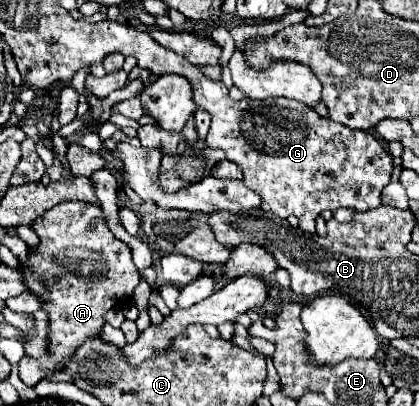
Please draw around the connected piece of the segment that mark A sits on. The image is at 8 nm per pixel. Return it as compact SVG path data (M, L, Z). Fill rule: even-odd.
M57 204L45 212L45 216L39 216L31 228L39 236L39 244L29 248L27 270L29 274L41 276L49 290L47 300L39 298L41 310L45 310L49 318L49 344L45 356L21 358L19 378L27 386L35 386L53 372L63 372L85 340L101 338L105 314L131 298L133 290L141 282L129 246L111 234L97 204Z

